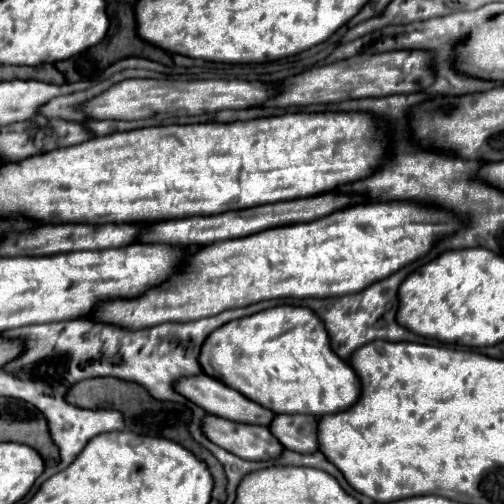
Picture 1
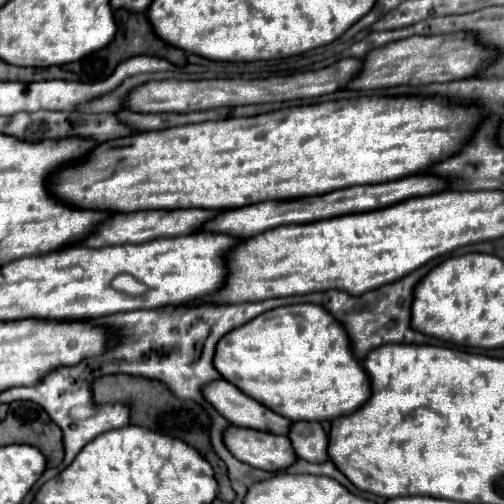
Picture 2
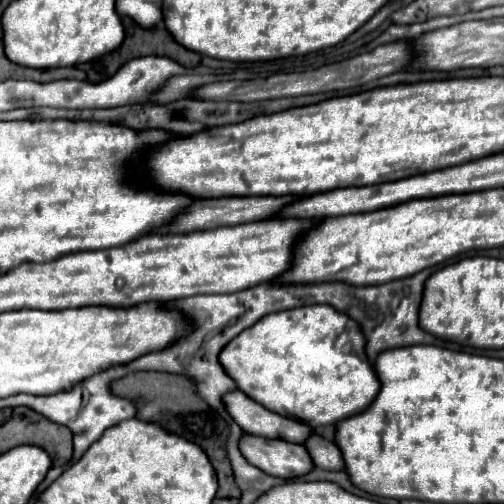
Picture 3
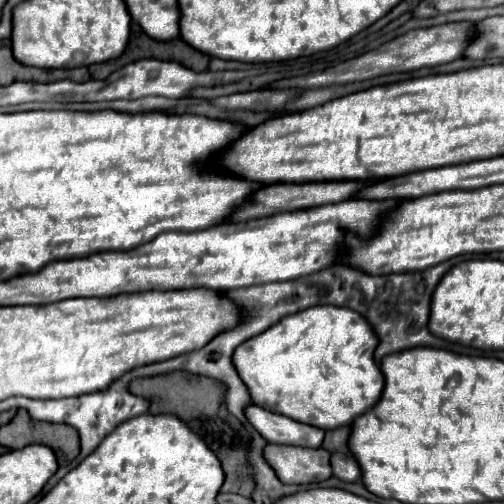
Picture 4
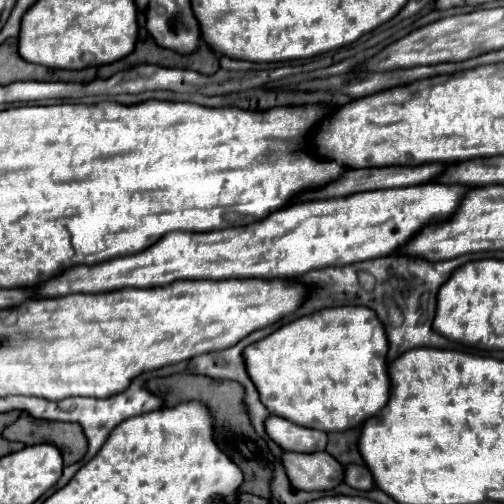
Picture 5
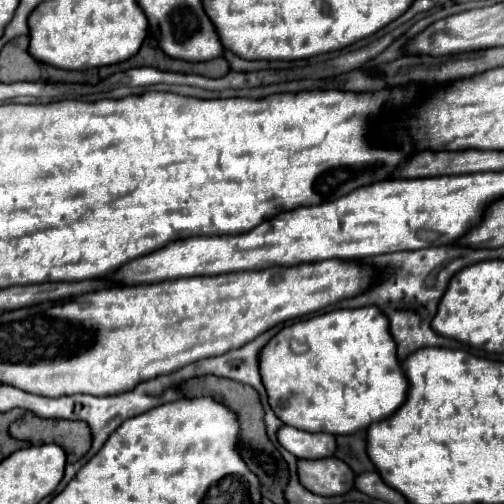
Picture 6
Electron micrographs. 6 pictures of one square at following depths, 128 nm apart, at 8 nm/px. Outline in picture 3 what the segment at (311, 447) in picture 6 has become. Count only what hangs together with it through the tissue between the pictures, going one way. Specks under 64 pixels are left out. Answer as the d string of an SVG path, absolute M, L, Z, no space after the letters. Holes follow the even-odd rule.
M232 390L224 394L222 402L226 406L226 412L236 420L236 424L246 434L256 434L264 438L282 438L288 442L302 444L312 432L310 426L306 426L304 422L270 412L252 398L244 396L244 392L240 390Z

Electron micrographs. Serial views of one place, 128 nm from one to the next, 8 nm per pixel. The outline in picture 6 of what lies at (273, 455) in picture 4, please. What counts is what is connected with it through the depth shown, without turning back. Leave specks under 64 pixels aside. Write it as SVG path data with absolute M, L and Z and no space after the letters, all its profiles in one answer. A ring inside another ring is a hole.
M330 456L320 460L298 460L300 484L320 496L340 496L354 488L356 474L348 464Z

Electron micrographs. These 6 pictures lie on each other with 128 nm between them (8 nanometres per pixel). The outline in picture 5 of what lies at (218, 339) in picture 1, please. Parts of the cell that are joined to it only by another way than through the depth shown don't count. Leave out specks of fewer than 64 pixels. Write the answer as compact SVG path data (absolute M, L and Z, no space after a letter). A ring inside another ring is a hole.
M364 306L322 308L308 316L296 318L270 336L244 348L244 364L254 382L262 404L274 416L284 416L294 424L322 432L342 432L362 426L370 416L380 412L390 398L390 378L386 370L386 332L376 314Z

